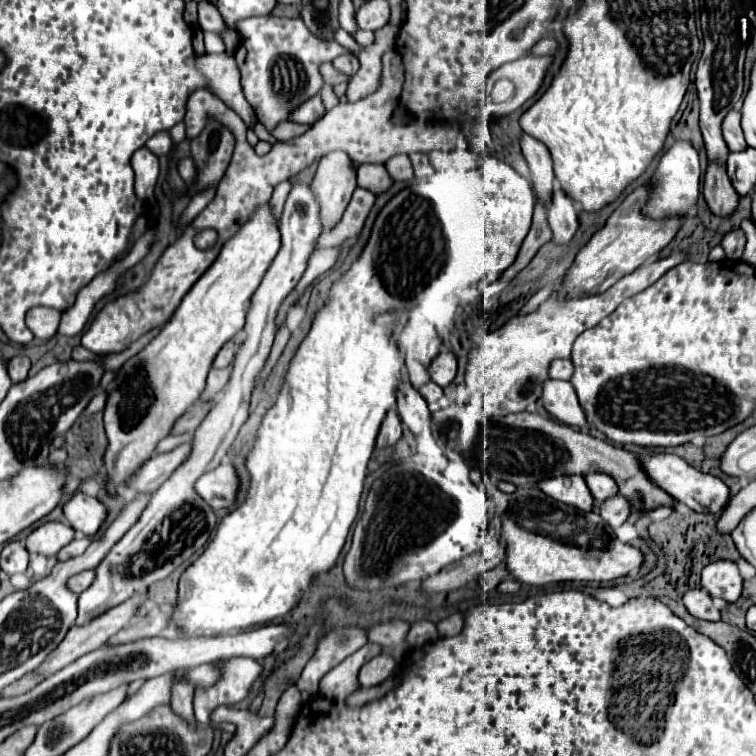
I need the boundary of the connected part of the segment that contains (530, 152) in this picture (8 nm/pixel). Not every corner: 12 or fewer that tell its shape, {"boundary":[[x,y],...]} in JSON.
{"boundary":[[520,136],[534,192],[550,204],[552,156],[540,140]]}

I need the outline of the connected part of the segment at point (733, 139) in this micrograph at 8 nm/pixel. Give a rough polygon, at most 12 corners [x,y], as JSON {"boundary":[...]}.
{"boundary":[[730,110],[722,132],[730,152],[748,148],[740,112]]}

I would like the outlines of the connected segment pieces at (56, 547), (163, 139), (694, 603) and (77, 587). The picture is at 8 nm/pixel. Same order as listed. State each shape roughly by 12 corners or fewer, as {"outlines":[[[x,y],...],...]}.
{"outlines":[[[46,522],[30,532],[26,550],[56,556],[74,528]],[[162,130],[146,142],[156,156],[172,148],[170,132]],[[692,588],[682,598],[694,618],[720,620],[720,610],[704,588]],[[94,570],[68,580],[72,592],[80,594],[94,582]]]}

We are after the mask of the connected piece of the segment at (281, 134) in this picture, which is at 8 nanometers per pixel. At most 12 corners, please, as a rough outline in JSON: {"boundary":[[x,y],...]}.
{"boundary":[[280,122],[270,134],[276,140],[300,136],[310,126],[296,122]]}

